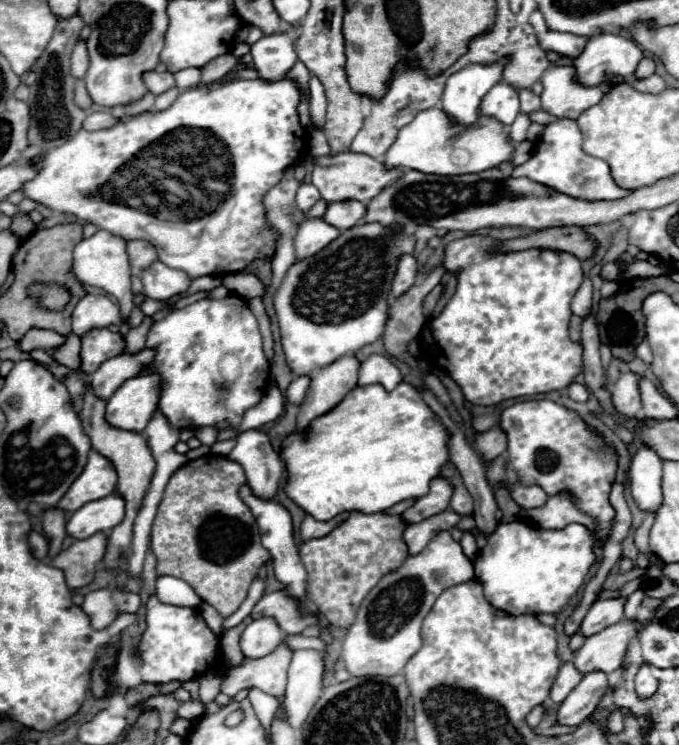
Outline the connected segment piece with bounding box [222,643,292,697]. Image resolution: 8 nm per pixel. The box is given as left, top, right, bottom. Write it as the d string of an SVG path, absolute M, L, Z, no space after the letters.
M280 643L276 651L262 659L254 661L244 661L238 667L232 667L226 671L222 679L222 693L234 697L242 689L256 687L268 695L282 697L286 689L286 671L290 665L290 649Z

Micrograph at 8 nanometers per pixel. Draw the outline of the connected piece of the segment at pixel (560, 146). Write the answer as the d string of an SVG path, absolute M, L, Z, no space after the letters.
M558 119L546 125L542 137L536 141L534 155L526 163L514 167L512 175L524 175L536 183L544 183L546 187L556 187L556 191L564 191L564 195L572 195L574 199L608 201L608 199L626 197L630 191L620 189L612 181L608 163L592 155L586 155L580 147L580 141L582 141L580 129L572 119Z

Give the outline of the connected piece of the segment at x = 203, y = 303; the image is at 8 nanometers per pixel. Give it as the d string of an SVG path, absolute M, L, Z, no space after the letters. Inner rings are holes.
M230 293L224 299L200 299L184 309L174 309L166 319L152 325L148 331L148 349L156 349L154 367L160 375L160 401L158 407L170 419L176 429L214 425L220 429L238 427L242 413L254 407L270 383L270 363L262 351L262 337L256 317L252 315L248 301ZM224 355L234 355L236 365L224 371Z

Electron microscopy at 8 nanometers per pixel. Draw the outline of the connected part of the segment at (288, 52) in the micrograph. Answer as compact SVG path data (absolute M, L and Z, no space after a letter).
M288 27L284 33L262 37L252 45L254 69L260 79L268 83L288 79L288 71L298 61L294 51L294 31L296 27Z

